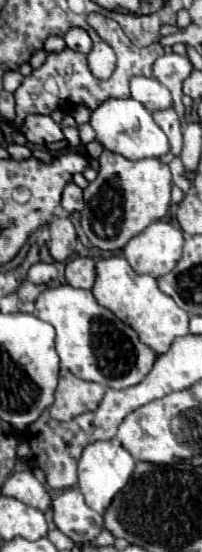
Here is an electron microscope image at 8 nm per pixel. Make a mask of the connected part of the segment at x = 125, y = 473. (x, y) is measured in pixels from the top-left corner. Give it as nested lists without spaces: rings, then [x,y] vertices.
[[[97,440],[83,448],[83,454],[79,458],[79,490],[83,492],[87,506],[95,508],[99,514],[103,514],[103,508],[111,504],[115,492],[127,484],[131,472],[135,468],[133,456],[119,444],[119,440]]]

